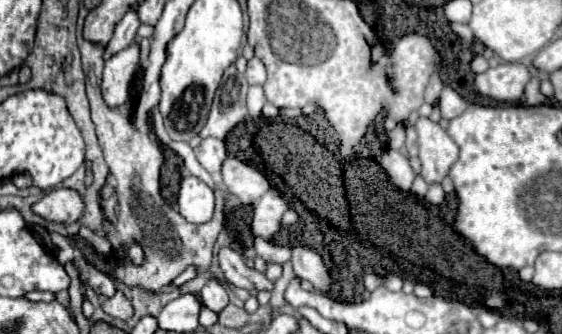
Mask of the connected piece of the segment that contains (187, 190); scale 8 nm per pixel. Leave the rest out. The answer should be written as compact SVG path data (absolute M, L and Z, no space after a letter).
M182 177L178 191L180 215L190 223L204 223L214 211L214 191L198 177Z

